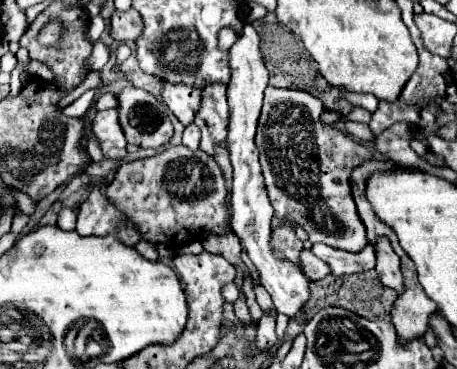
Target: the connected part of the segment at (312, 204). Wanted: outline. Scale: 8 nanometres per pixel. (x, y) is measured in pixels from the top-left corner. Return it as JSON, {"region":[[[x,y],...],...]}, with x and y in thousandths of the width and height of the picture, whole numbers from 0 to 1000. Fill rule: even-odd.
{"region":[[[586,236],[560,360],[569,447],[600,583],[617,604],[661,615],[683,659],[709,659],[779,686],[805,659],[805,648],[796,604],[788,604],[779,556],[770,550],[761,463],[770,463],[770,442],[814,431],[814,415],[766,366],[713,339],[700,322],[705,306],[705,274],[678,252]]]}

